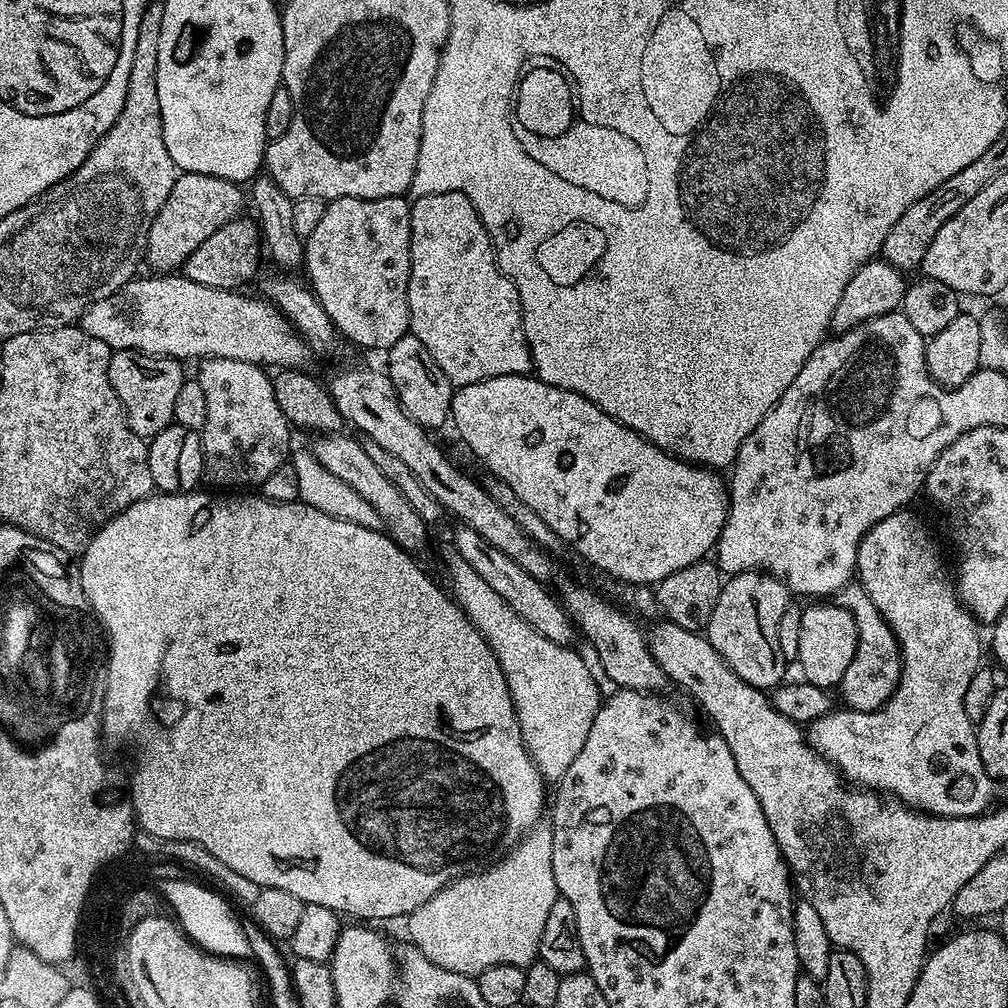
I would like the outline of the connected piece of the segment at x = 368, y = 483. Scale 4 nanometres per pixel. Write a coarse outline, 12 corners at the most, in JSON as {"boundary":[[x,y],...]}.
{"boundary":[[317,435],[314,458],[354,486],[413,554],[429,525],[355,435]]}

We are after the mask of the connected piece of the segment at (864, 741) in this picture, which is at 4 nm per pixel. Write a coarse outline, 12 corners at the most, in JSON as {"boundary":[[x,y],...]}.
{"boundary":[[916,516],[878,522],[855,575],[900,644],[874,712],[806,739],[845,781],[934,816],[993,807],[966,718],[982,666]]}

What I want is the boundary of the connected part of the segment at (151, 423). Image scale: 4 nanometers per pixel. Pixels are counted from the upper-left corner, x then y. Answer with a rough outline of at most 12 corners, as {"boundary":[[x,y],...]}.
{"boundary":[[113,351],[110,386],[134,434],[174,423],[179,359]]}

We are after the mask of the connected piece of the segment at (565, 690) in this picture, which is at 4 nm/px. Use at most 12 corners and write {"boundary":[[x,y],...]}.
{"boundary":[[455,550],[450,595],[486,638],[548,782],[602,703],[588,664],[542,638]]}

